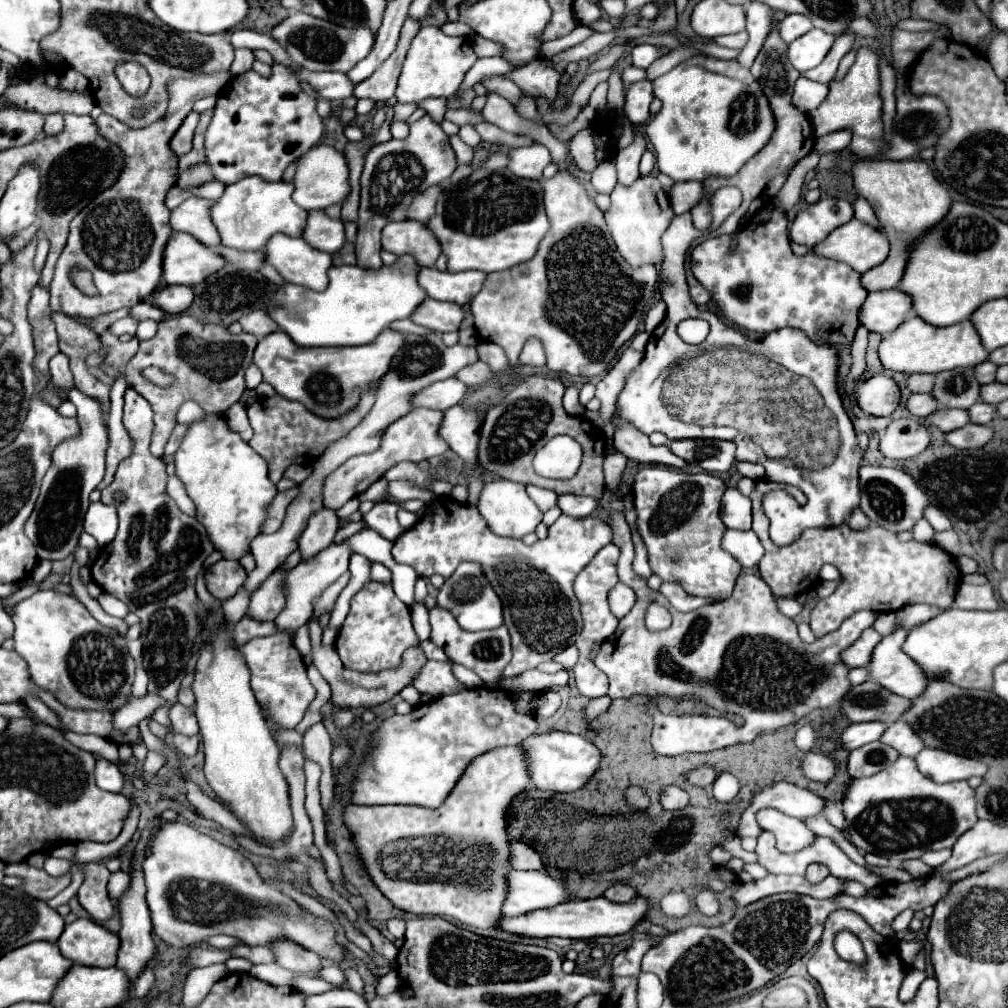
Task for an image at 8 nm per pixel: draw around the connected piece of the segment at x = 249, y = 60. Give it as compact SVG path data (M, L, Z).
M237 48L237 50L235 50L235 60L233 60L233 64L231 64L231 72L233 72L233 74L247 72L247 70L251 70L253 62L255 62L255 54L253 54L251 50Z

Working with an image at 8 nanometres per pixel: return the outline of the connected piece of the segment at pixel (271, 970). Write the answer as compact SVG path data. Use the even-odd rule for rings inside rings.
M261 964L261 966L253 966L249 970L251 976L257 976L259 980L265 980L269 984L277 984L277 986L289 986L289 980L295 976L291 972L287 972L285 968L277 966L277 964Z

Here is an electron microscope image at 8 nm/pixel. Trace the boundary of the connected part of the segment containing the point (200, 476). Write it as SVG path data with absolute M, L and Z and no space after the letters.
M207 414L205 420L189 426L175 452L175 472L197 506L197 520L207 528L223 558L239 560L249 554L249 540L259 534L265 508L277 494L275 484L267 476L267 462L237 432L229 430L223 416Z

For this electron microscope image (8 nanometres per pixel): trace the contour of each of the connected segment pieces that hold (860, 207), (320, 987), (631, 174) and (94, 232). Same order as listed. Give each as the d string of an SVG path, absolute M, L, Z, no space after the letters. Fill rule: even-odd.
M857 198L857 200L855 200L855 204L853 204L853 208L855 208L855 218L857 218L857 220L861 220L861 222L865 222L865 224L869 224L869 226L873 226L873 228L877 228L877 230L883 230L881 222L877 220L877 216L875 216L873 208L867 204L867 200Z
M295 976L293 980L293 988L305 992L305 994L321 994L329 988L333 988L329 982L321 980L321 978L311 978L311 976Z
M633 130L635 138L633 142L619 150L617 156L615 156L615 166L617 166L617 178L623 186L629 186L633 184L637 178L639 178L639 160L643 156L643 152L647 150L647 140L641 132Z
M231 72L197 74L191 78L169 80L169 106L165 116L139 130L109 114L101 114L95 120L99 136L105 136L105 140L113 142L123 152L123 168L115 184L93 198L91 204L85 206L71 222L67 246L63 248L55 266L55 270L59 268L59 272L55 272L49 290L51 308L55 312L93 318L125 306L133 308L135 304L145 302L149 294L159 286L161 256L165 240L171 234L165 196L177 182L177 154L173 152L169 142L183 124L185 116L191 112L193 102L217 94L229 80ZM75 268L83 268L93 274L93 282L99 290L97 296L87 296L73 284L71 270Z

